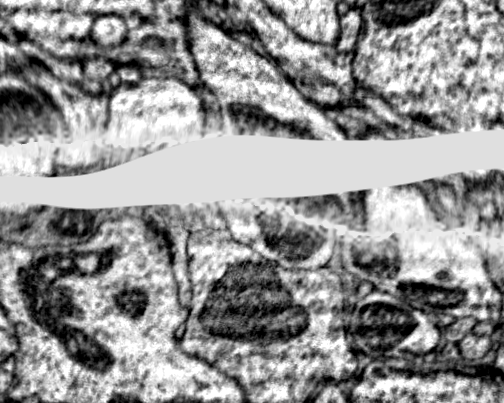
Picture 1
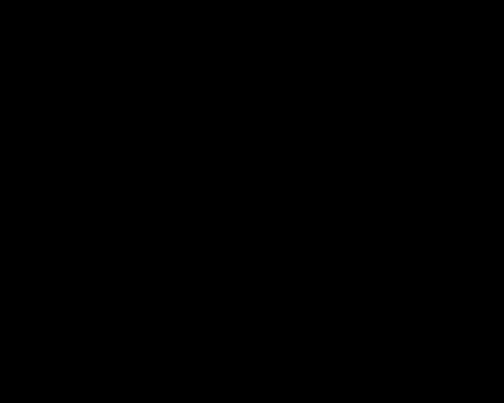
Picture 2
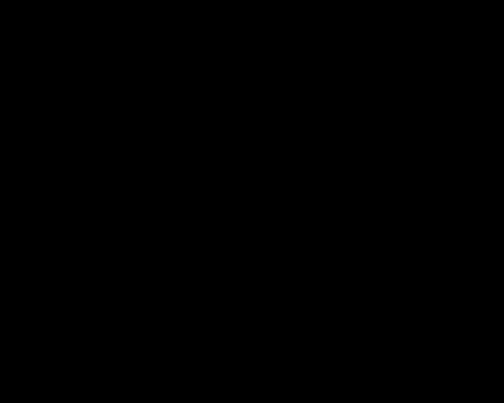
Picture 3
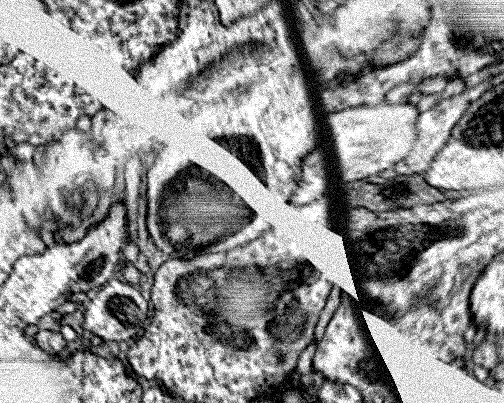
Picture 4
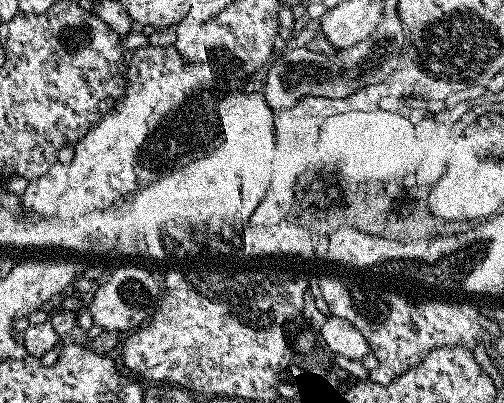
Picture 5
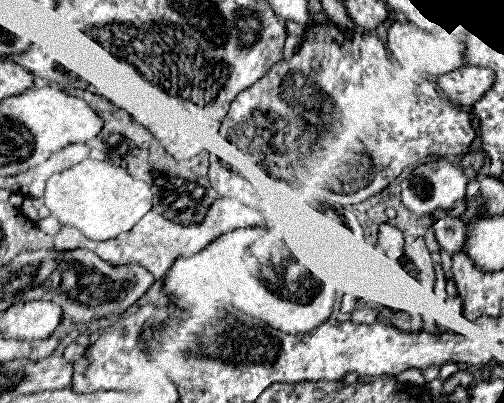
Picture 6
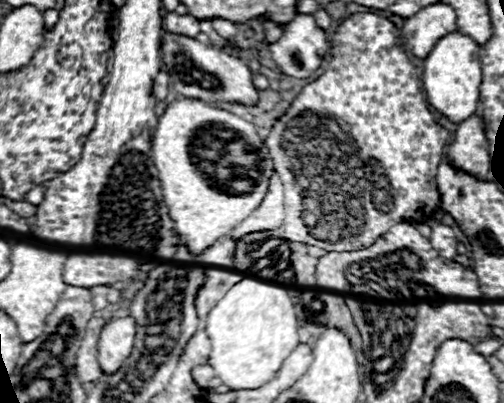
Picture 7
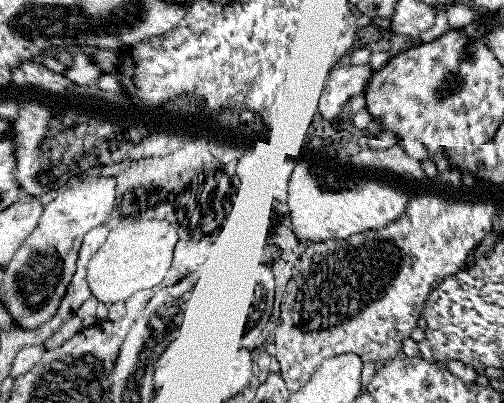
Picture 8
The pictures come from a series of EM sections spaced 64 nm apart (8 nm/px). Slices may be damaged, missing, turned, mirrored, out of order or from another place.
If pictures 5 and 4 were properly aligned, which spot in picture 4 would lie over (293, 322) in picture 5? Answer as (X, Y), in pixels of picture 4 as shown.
(285, 384)

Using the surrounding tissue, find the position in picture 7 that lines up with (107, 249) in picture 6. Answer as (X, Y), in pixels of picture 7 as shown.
(198, 304)

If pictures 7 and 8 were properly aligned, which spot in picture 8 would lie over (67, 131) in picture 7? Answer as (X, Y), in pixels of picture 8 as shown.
(455, 298)

